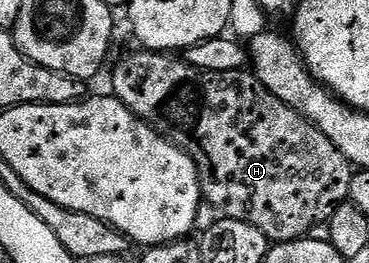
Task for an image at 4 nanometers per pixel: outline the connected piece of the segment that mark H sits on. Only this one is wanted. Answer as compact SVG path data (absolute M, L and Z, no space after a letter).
M146 49L138 50L133 52L132 55L125 56L116 65L115 72L111 75L112 89L110 88L110 90L113 92L114 98L121 100L138 119L142 119L143 122L155 128L160 135L182 149L193 160L196 169L199 171L199 186L202 198L206 202L208 199L219 210L218 214L222 218L245 221L249 225L261 229L261 233L265 233L265 237L272 244L292 243L295 239L310 236L314 227L326 224L331 220L338 207L342 203L348 202L351 194L351 176L353 174L351 162L343 156L341 149L337 149L337 145L333 145L333 141L329 141L329 137L325 137L325 133L321 133L319 127L309 122L300 111L295 111L289 105L285 105L285 101L273 97L273 93L269 93L269 89L263 87L254 74L242 70L229 71L226 75L218 75L212 71L199 71L196 67L190 67L182 58L172 57L167 53Z

